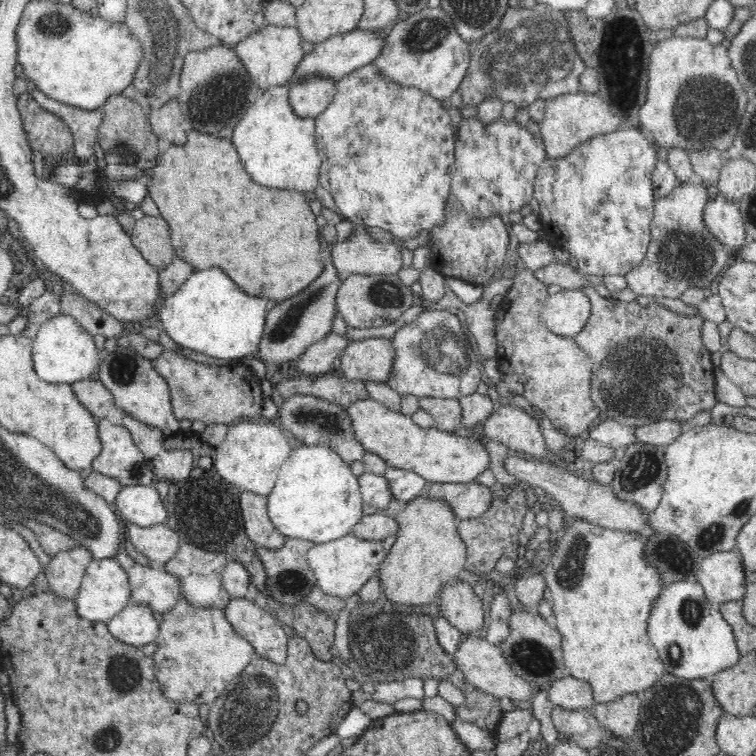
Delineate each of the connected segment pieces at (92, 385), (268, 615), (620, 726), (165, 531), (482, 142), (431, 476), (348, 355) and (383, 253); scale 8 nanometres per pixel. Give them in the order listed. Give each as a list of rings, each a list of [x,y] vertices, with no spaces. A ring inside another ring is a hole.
[[[96,377],[72,383],[70,387],[78,401],[94,415],[97,421],[104,419],[108,410],[114,405],[114,397],[110,394],[110,390]]]
[[[232,597],[224,606],[224,614],[236,633],[254,647],[255,658],[266,657],[279,665],[286,662],[289,632],[270,609],[261,608],[254,601]]]
[[[625,694],[612,702],[596,703],[590,712],[608,735],[631,738],[638,726],[640,708],[639,694]]]
[[[166,522],[148,527],[127,523],[126,533],[143,561],[151,565],[169,562],[180,543],[178,533]]]
[[[478,117],[462,118],[455,136],[451,192],[474,218],[505,218],[532,200],[534,179],[546,158],[541,135],[530,133],[527,125],[520,125],[516,119],[508,122],[500,117],[484,125]]]
[[[372,398],[356,400],[350,406],[344,406],[344,409],[353,421],[351,424],[354,427],[355,440],[367,452],[382,458],[387,467],[412,470],[430,482],[463,484],[475,482],[490,466],[488,450],[484,449],[480,437],[456,436],[448,431],[440,431],[438,426],[425,430],[417,426],[411,417],[394,412]]]
[[[384,337],[352,341],[346,346],[338,373],[347,379],[386,383],[394,364],[394,345]]]
[[[358,230],[348,242],[334,243],[331,256],[342,280],[352,274],[397,275],[403,268],[399,249],[393,243],[374,240],[366,230]]]

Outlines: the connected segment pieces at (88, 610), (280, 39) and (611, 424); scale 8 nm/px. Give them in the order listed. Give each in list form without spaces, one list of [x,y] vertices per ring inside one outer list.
[[[114,557],[93,559],[82,576],[80,590],[74,599],[78,615],[91,621],[106,623],[121,613],[125,606],[130,604],[130,583],[126,574]]]
[[[266,25],[264,29],[242,38],[234,46],[234,52],[240,57],[240,61],[248,71],[249,78],[261,91],[274,86],[288,85],[291,82],[294,72],[305,54],[300,45],[302,41],[300,31],[296,27]]]
[[[612,418],[604,420],[590,432],[590,439],[603,442],[605,446],[610,446],[618,453],[625,450],[629,445],[638,443],[636,438],[636,426],[626,426]]]

